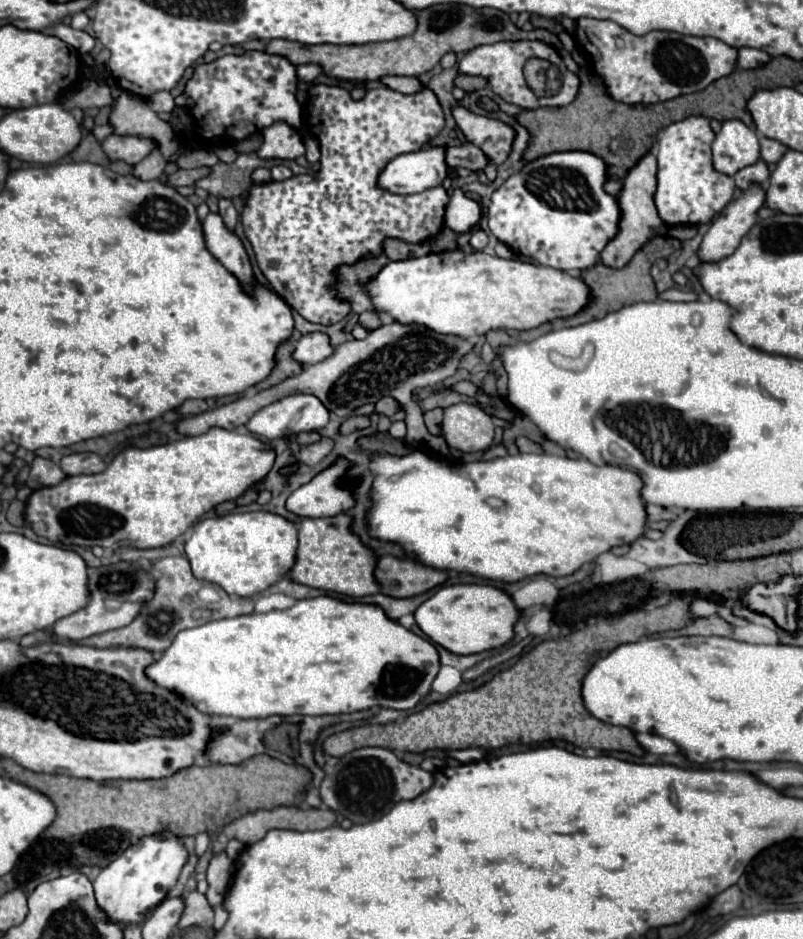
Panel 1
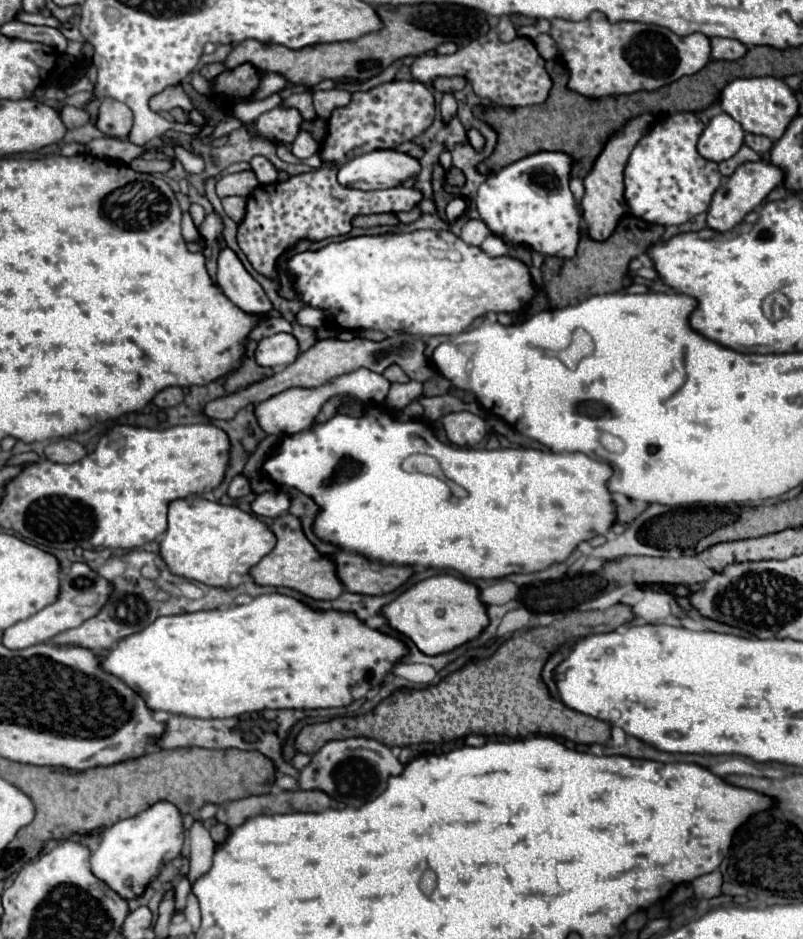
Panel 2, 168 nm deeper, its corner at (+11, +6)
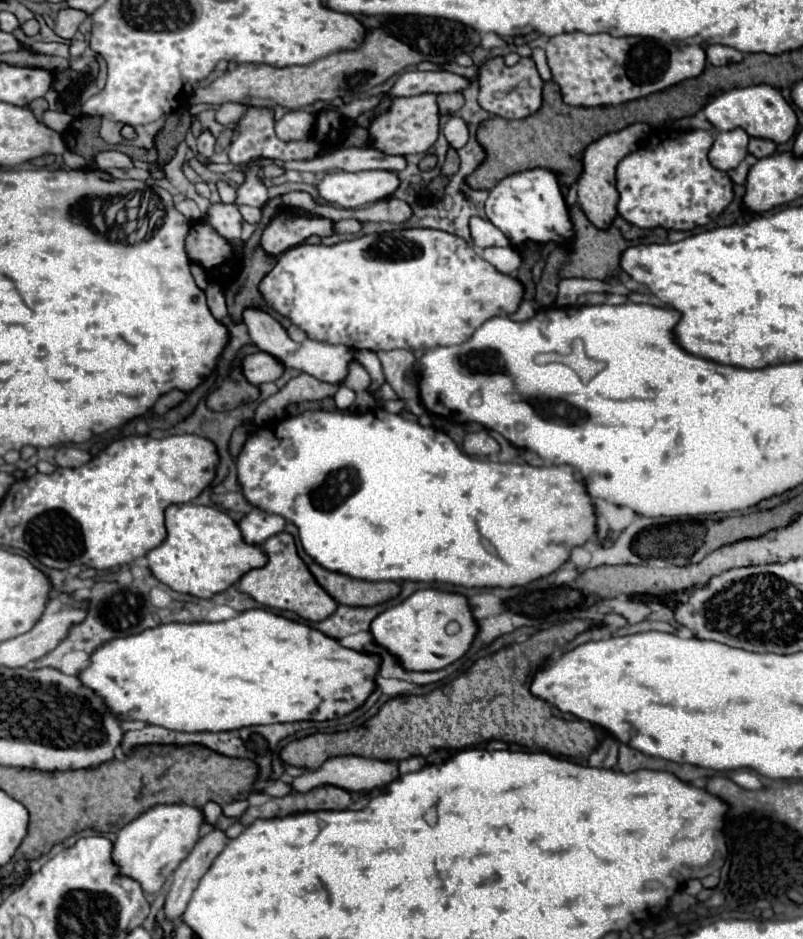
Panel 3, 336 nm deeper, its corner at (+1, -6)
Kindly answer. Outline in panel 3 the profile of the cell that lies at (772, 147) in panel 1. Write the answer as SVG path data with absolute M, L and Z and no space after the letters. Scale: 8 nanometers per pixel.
M752 138L750 146L748 146L750 154L756 158L768 158L776 152L776 144L770 140L762 140L762 138Z

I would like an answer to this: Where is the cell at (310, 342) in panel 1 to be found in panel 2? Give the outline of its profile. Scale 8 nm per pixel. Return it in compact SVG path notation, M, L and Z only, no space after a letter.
M274 334L268 338L262 338L256 348L256 362L260 366L278 368L292 364L298 356L298 342L292 334Z

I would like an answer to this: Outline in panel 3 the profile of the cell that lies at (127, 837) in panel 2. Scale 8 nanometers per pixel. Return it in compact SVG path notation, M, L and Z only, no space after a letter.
M158 804L126 824L114 842L112 860L122 876L134 878L146 892L158 892L176 866L192 852L204 816L198 808L184 804Z

